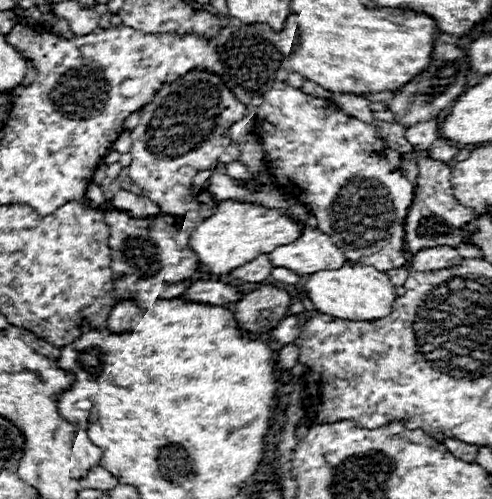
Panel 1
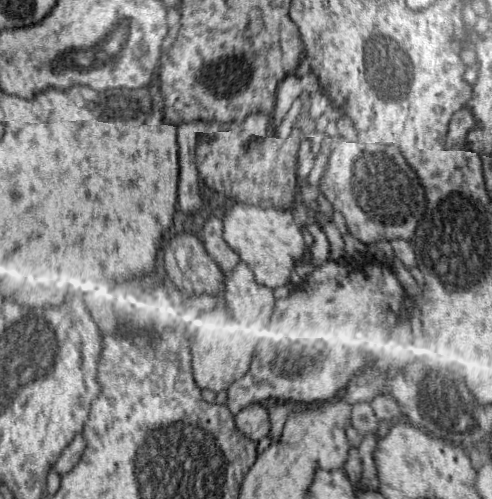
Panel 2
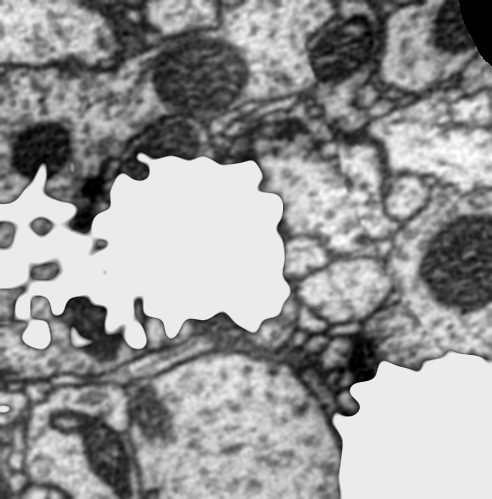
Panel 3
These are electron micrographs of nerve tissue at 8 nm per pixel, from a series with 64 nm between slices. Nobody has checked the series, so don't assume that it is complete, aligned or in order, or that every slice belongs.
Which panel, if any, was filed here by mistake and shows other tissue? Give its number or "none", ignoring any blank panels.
none

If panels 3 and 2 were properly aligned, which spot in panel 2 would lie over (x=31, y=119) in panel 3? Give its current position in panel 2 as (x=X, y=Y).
(x=418, y=72)

